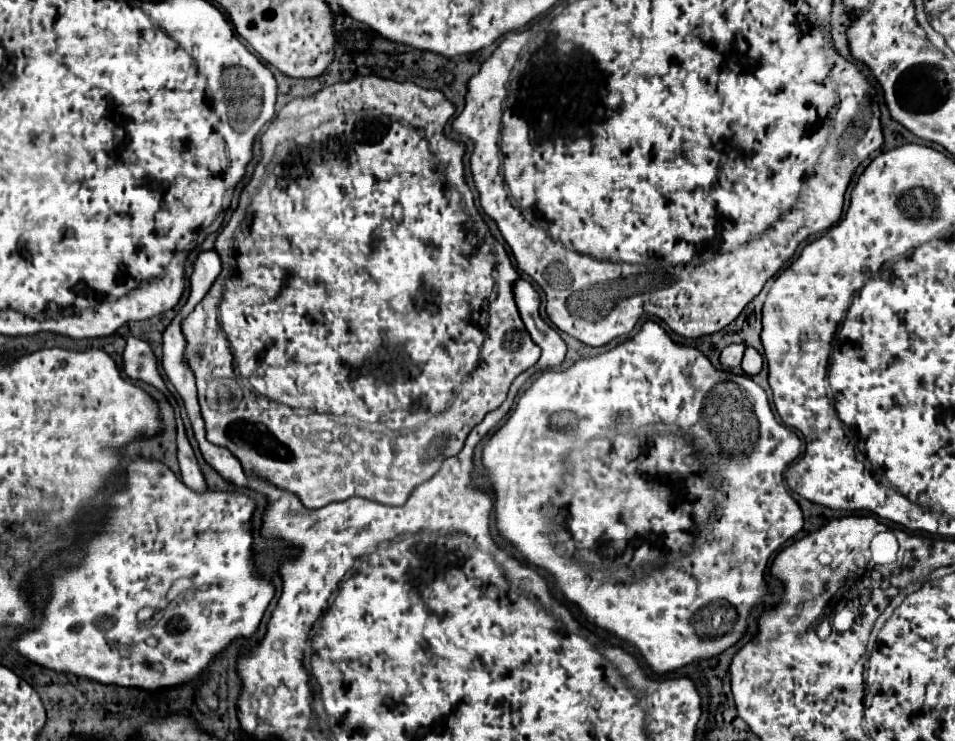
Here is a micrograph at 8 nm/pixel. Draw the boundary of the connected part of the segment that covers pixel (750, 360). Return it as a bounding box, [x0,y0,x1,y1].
[741,348,763,376]

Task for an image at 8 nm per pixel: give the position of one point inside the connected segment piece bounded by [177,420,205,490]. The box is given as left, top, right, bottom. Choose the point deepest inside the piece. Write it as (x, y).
(190, 472)

